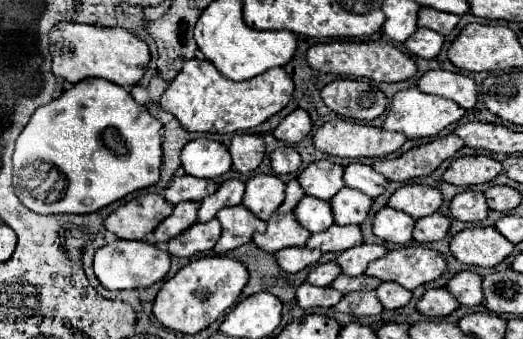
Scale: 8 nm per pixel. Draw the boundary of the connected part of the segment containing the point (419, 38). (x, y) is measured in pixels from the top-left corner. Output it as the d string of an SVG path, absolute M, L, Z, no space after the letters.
M418 28L406 40L408 52L412 52L420 58L436 58L438 52L442 50L442 44L444 44L444 36L438 34L438 32L432 32L428 28Z

